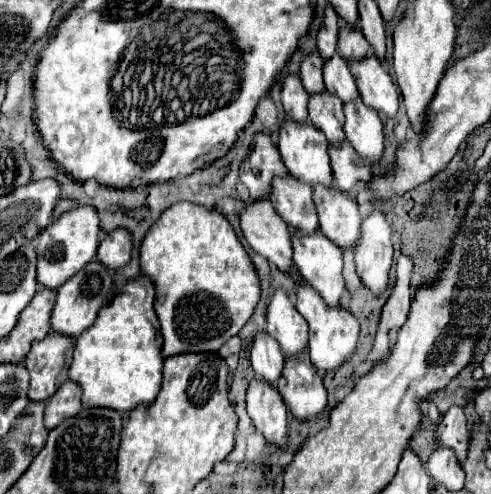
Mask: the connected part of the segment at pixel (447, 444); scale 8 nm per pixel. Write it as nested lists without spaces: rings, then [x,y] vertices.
[[[452,406],[436,428],[436,442],[444,448],[456,450],[457,460],[462,463],[468,453],[468,432],[464,420],[464,406]]]

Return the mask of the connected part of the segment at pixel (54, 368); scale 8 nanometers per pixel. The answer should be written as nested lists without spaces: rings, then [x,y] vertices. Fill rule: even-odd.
[[[50,332],[44,340],[36,340],[26,356],[26,368],[30,372],[30,396],[32,400],[48,400],[62,382],[68,380],[66,370],[72,362],[74,338]]]

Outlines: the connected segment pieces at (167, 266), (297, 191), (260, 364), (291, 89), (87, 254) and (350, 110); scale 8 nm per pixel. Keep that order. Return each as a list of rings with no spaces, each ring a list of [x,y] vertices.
[[[176,202],[174,206],[170,206],[168,210],[162,212],[162,216],[154,222],[154,226],[148,230],[148,234],[144,236],[142,244],[140,244],[140,262],[142,262],[142,274],[150,276],[156,284],[156,316],[160,320],[160,328],[162,328],[162,338],[164,338],[164,356],[172,356],[176,352],[216,352],[220,350],[220,346],[230,340],[232,336],[236,336],[242,326],[248,322],[248,318],[252,316],[258,300],[260,300],[260,278],[256,272],[256,266],[252,264],[250,256],[246,254],[244,246],[238,242],[238,236],[232,228],[232,224],[228,222],[228,218],[224,214],[220,214],[214,208],[204,208],[200,204],[194,202]]]
[[[292,178],[276,180],[276,184],[272,184],[270,202],[290,228],[304,234],[314,234],[318,230],[318,214],[312,200],[312,188],[304,188],[304,184],[296,184]]]
[[[258,334],[252,346],[252,370],[256,378],[276,386],[278,378],[282,376],[282,368],[284,368],[284,354],[280,352],[276,340],[272,340],[272,336],[268,334]]]
[[[286,76],[282,86],[282,104],[284,112],[290,120],[296,120],[300,124],[308,122],[308,92],[304,92],[304,86],[298,76]]]
[[[76,206],[54,220],[38,238],[38,280],[42,286],[56,290],[76,272],[80,272],[98,252],[100,246],[100,214],[94,206]]]
[[[344,104],[346,124],[344,134],[358,156],[366,162],[380,162],[384,154],[384,134],[382,120],[370,108],[360,104]]]

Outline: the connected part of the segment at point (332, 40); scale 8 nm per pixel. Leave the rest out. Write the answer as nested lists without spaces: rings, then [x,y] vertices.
[[[326,6],[324,24],[320,26],[320,32],[318,32],[318,52],[320,52],[320,56],[324,60],[328,60],[332,54],[336,54],[338,32],[340,32],[338,16],[336,16],[336,12],[330,6]]]

